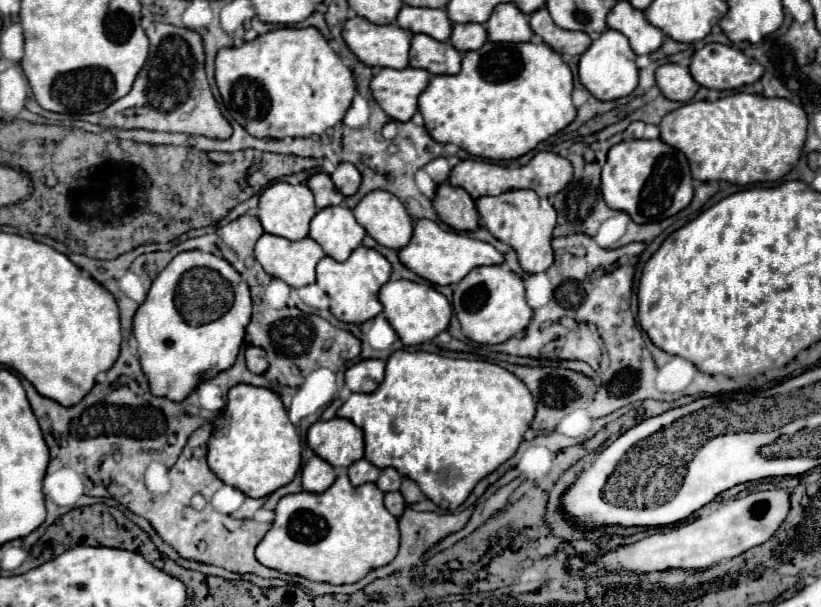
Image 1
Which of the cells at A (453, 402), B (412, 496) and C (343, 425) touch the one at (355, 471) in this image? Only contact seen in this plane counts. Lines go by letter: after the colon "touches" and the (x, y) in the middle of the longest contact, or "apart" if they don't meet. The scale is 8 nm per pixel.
A: touches (372, 463)
B: apart
C: touches (353, 462)

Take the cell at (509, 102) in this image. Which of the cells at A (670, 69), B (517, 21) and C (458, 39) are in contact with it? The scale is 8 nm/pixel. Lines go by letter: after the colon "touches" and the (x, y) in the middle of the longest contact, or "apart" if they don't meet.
A: apart
B: touches (509, 42)
C: touches (475, 49)

